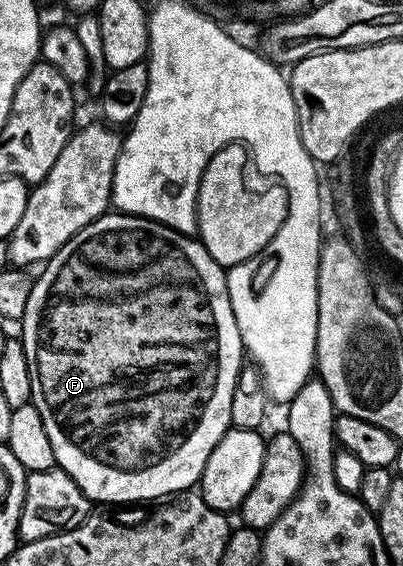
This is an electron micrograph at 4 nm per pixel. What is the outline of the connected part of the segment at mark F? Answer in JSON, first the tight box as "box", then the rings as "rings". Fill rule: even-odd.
{"box":[20,211,244,505],"rings":[[[107,211],[72,235],[72,239],[68,239],[68,243],[64,243],[64,247],[41,266],[42,274],[34,277],[34,290],[20,322],[20,340],[28,359],[28,375],[32,379],[30,400],[36,411],[40,411],[40,419],[44,419],[44,431],[48,431],[57,468],[63,469],[91,502],[126,505],[133,497],[138,501],[157,502],[193,490],[201,482],[208,455],[212,455],[216,443],[220,443],[227,429],[231,428],[232,395],[236,391],[238,375],[244,368],[244,350],[240,327],[230,312],[226,269],[212,259],[198,239],[184,234],[149,221],[147,217]],[[102,297],[118,297],[118,305]]]}

